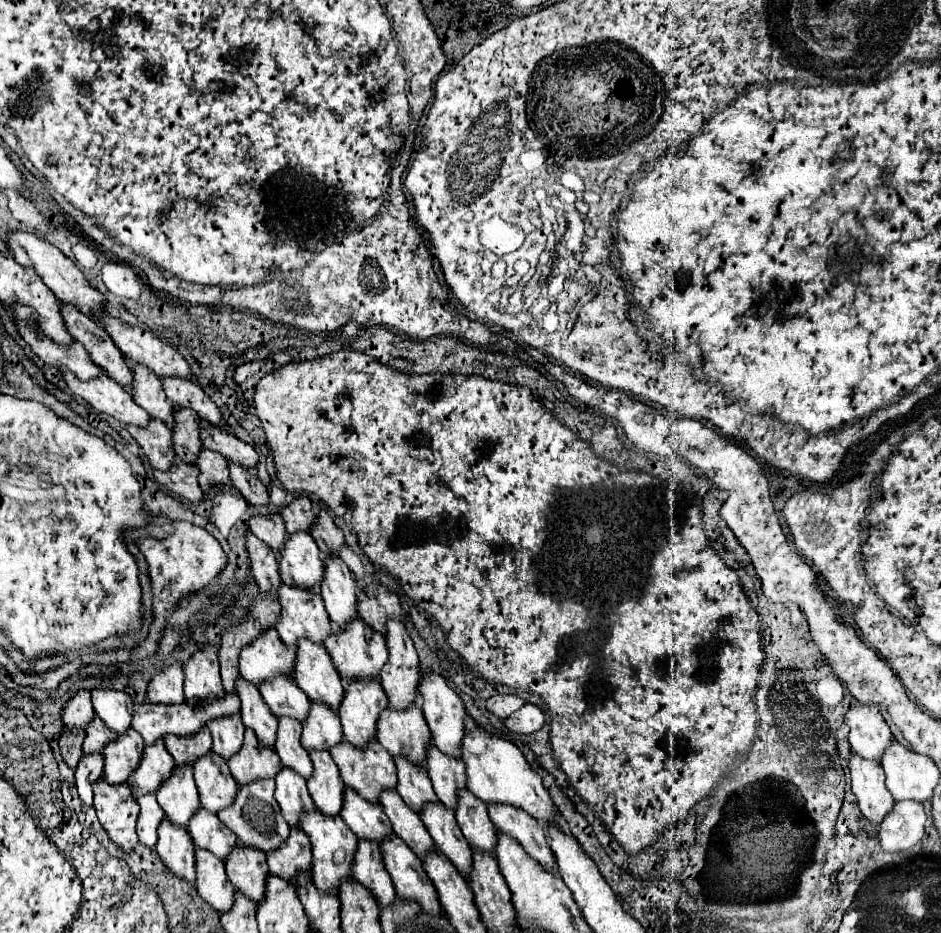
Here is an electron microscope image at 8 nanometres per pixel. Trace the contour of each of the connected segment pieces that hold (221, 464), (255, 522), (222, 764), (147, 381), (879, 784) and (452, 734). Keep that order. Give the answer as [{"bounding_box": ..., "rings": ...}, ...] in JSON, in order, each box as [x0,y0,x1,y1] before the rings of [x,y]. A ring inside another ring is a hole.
[{"bounding_box":[196,448,230,494],"rings":[[[200,448],[196,466],[200,470],[198,482],[204,494],[218,486],[230,486],[230,476],[228,476],[228,462],[224,456],[218,456],[218,452],[210,448]]]},{"bounding_box":[248,514,286,552],"rings":[[[268,514],[268,516],[254,516],[248,520],[248,528],[262,538],[272,550],[278,552],[278,548],[282,548],[284,538],[286,538],[286,528],[284,528],[284,520],[280,514]]]},{"bounding_box":[194,752,238,812],"rings":[[[208,752],[198,758],[194,764],[194,780],[200,794],[200,804],[210,812],[218,812],[220,808],[234,802],[238,782],[230,776],[226,760],[216,752]]]},{"bounding_box":[130,362,174,428],"rings":[[[130,362],[130,368],[134,374],[134,380],[130,386],[130,394],[132,394],[134,402],[138,406],[142,406],[152,418],[162,420],[168,428],[172,428],[174,426],[172,404],[168,402],[158,376],[154,376],[154,372],[150,372],[150,368],[144,368],[144,364]]]},{"bounding_box":[848,754,894,824],"rings":[[[852,754],[848,768],[852,774],[852,792],[858,798],[860,812],[870,822],[880,824],[894,806],[894,798],[884,786],[884,772],[880,762]]]},{"bounding_box":[418,672,466,758],"rings":[[[426,672],[420,678],[418,692],[420,692],[420,698],[422,698],[422,712],[424,712],[426,724],[428,724],[430,732],[432,732],[434,744],[442,752],[446,752],[446,754],[450,754],[454,758],[460,758],[462,756],[462,736],[464,736],[464,730],[466,730],[466,726],[464,726],[466,710],[464,710],[464,704],[460,700],[460,696],[436,672]]]}]

